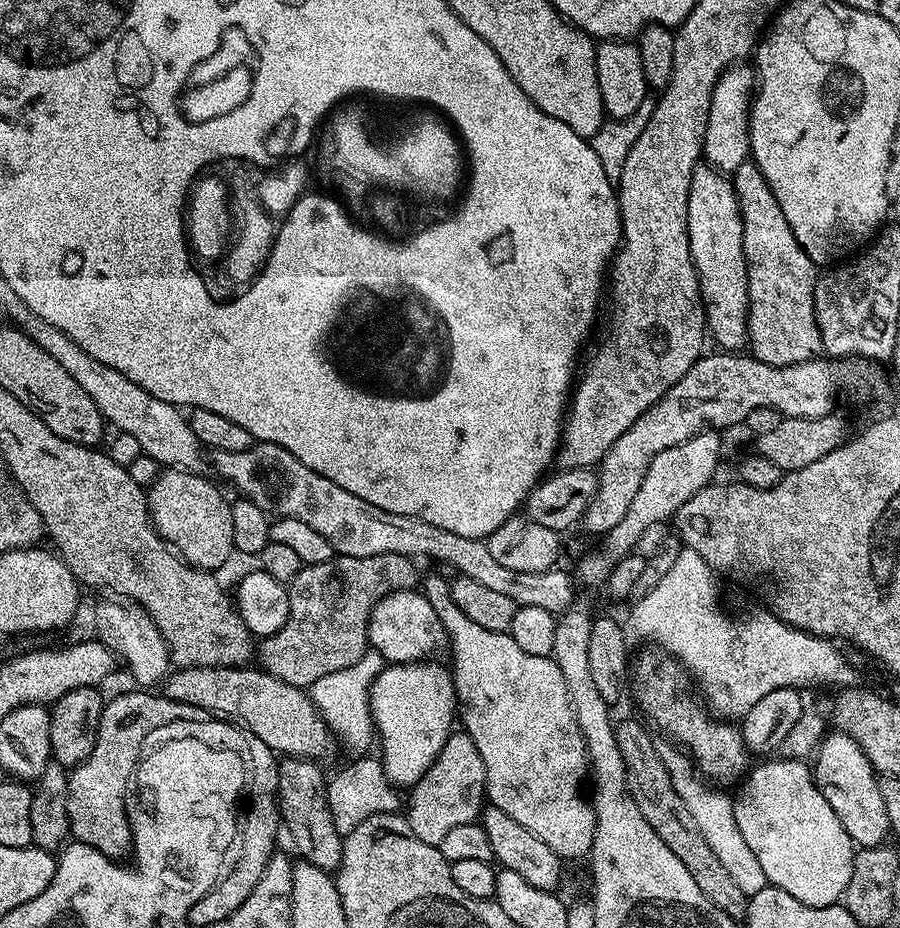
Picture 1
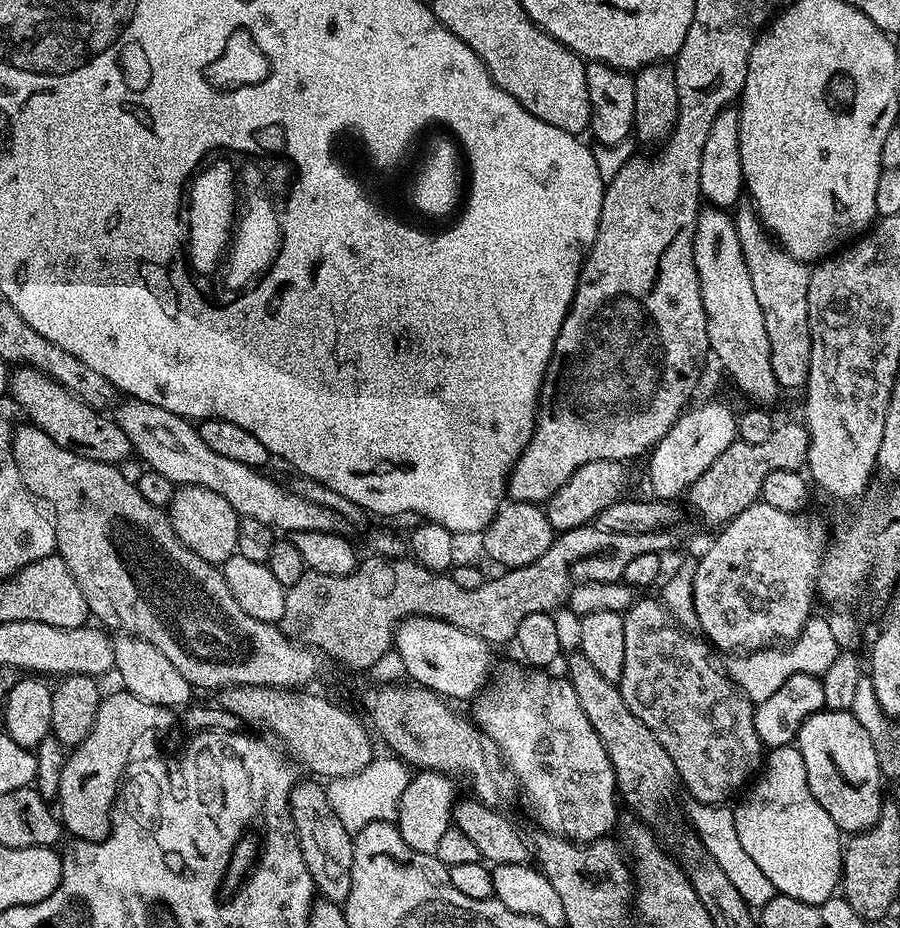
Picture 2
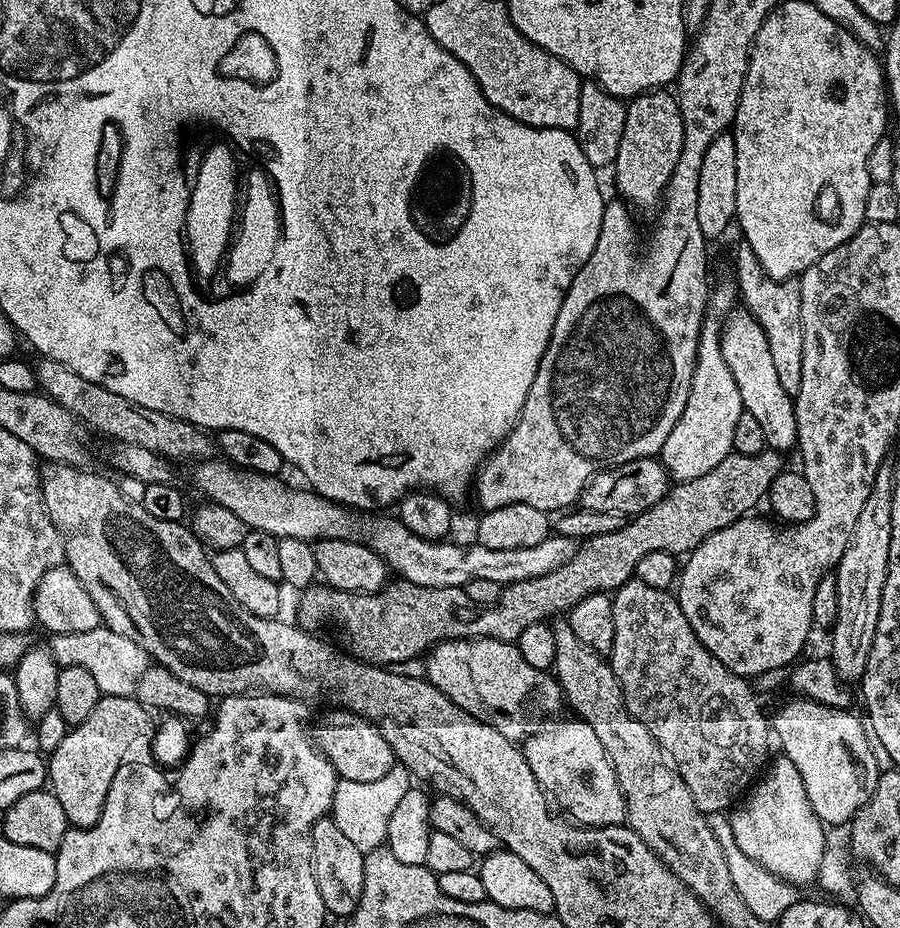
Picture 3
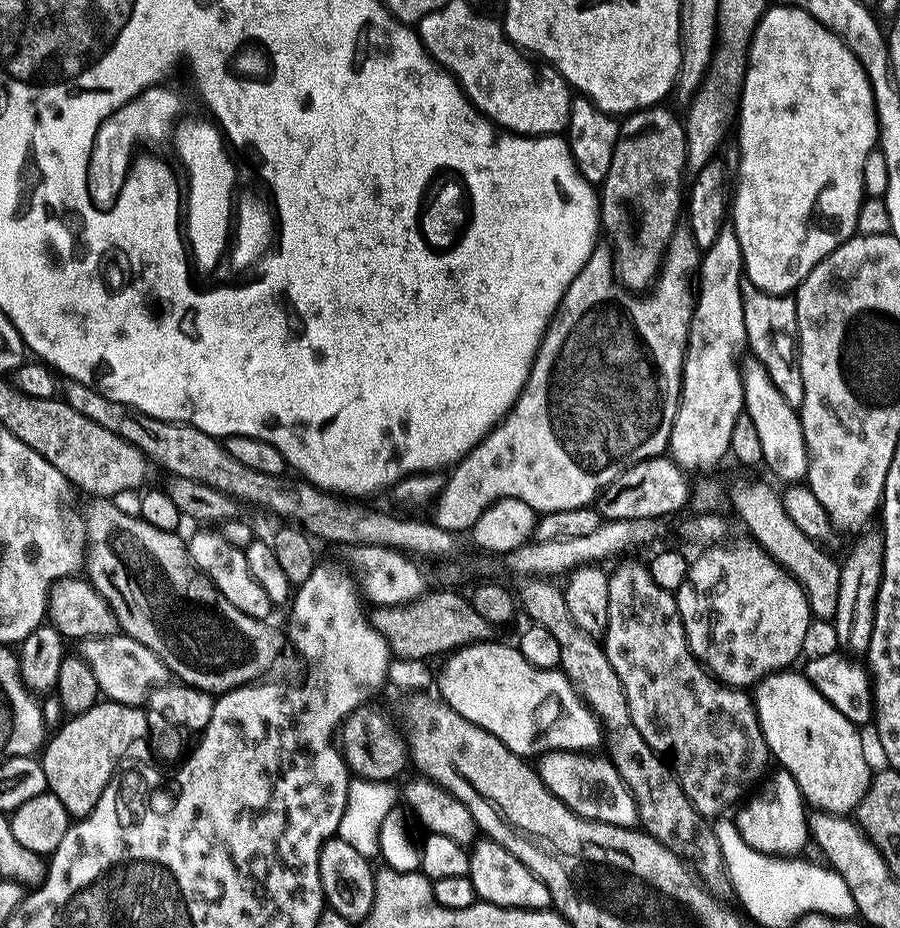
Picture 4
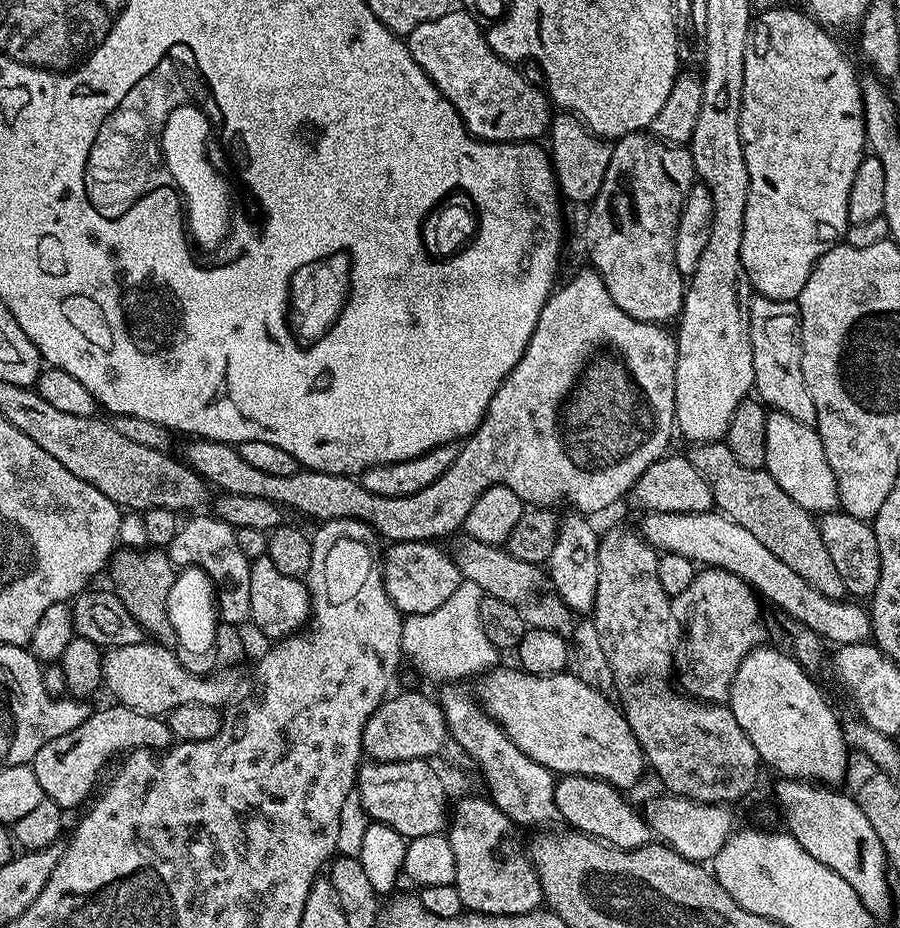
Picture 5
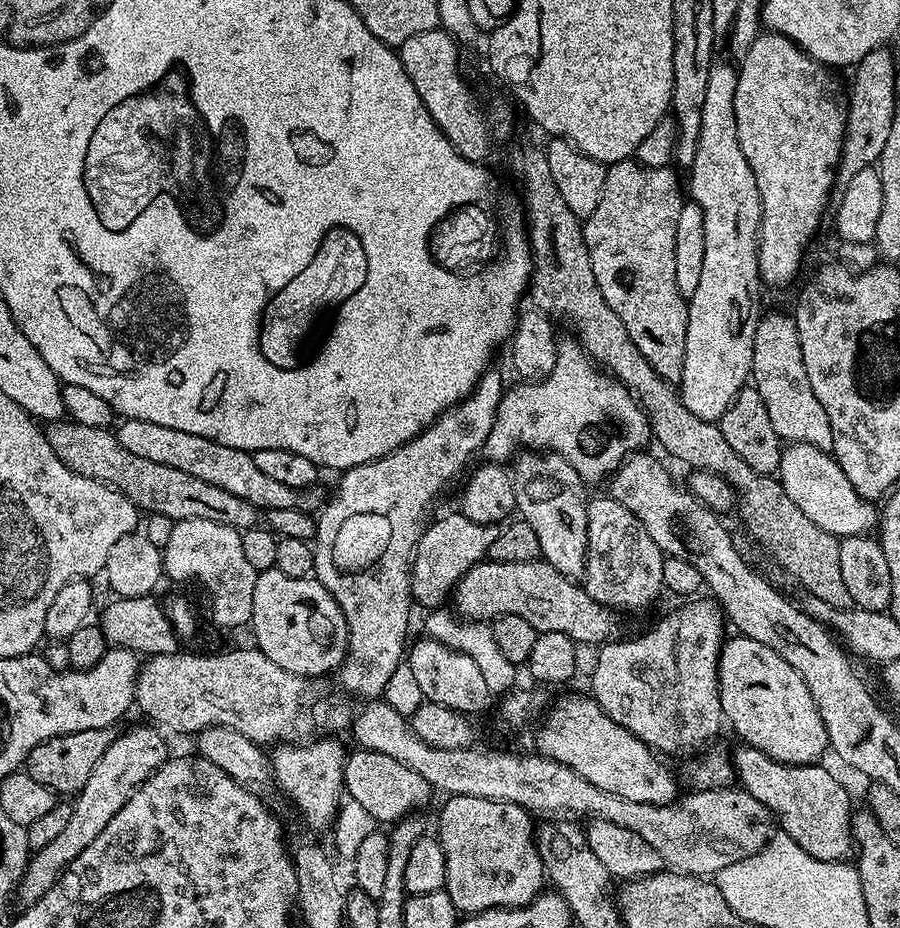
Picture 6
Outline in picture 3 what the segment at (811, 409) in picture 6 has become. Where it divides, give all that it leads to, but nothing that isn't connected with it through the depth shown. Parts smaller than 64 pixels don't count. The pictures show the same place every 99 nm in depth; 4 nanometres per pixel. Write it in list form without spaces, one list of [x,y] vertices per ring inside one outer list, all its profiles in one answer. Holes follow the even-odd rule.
[[[741,243],[739,247],[736,252],[736,276],[734,275],[739,299],[766,334],[782,390],[796,397],[798,386],[802,386],[802,290],[799,279],[772,280],[766,270],[762,270],[762,262],[754,258],[754,250],[750,250],[750,246],[745,243]]]

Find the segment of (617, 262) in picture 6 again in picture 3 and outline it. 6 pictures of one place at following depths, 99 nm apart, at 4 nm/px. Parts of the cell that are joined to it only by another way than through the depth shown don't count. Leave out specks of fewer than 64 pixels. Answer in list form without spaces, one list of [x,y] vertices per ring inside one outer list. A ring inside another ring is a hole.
[[[668,90],[643,92],[641,96],[633,96],[627,101],[626,127],[622,129],[622,143],[618,145],[618,158],[614,165],[616,171],[616,188],[619,199],[627,202],[633,209],[661,207],[664,192],[668,189],[670,174],[674,174],[674,166],[678,166],[678,154],[682,154],[684,141],[684,115],[680,112],[680,101]]]

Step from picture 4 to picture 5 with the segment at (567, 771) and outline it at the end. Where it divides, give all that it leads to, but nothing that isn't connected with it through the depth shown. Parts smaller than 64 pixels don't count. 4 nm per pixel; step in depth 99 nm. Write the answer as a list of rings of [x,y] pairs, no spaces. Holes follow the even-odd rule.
[[[560,776],[556,782],[556,811],[569,829],[585,832],[613,848],[629,852],[653,843],[650,826],[644,821],[641,809],[627,800],[625,793],[612,784],[589,776]]]

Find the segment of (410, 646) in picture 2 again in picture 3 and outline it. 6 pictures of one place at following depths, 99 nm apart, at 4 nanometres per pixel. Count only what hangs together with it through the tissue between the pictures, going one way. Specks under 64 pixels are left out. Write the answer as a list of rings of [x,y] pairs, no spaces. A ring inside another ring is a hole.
[[[443,640],[442,643],[437,644],[435,648],[427,653],[422,668],[426,673],[426,679],[428,679],[438,690],[442,690],[442,694],[446,694],[446,698],[453,700],[457,706],[462,710],[469,712],[474,718],[478,718],[482,722],[494,726],[494,730],[498,730],[498,734],[502,734],[513,742],[523,741],[525,737],[529,735],[530,727],[528,728],[528,723],[531,722],[532,716],[548,716],[551,712],[558,711],[560,704],[562,708],[562,693],[560,684],[556,681],[555,675],[553,675],[551,671],[543,668],[530,666],[530,662],[526,662],[526,658],[522,658],[522,654],[516,649],[515,643],[507,640]]]

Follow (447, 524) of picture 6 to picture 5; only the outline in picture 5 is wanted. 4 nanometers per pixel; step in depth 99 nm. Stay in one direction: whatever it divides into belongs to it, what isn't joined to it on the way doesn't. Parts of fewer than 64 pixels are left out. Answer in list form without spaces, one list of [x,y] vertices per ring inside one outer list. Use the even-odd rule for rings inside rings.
[[[397,540],[384,556],[384,585],[394,606],[405,617],[430,614],[457,590],[461,575],[451,555],[430,540]]]

